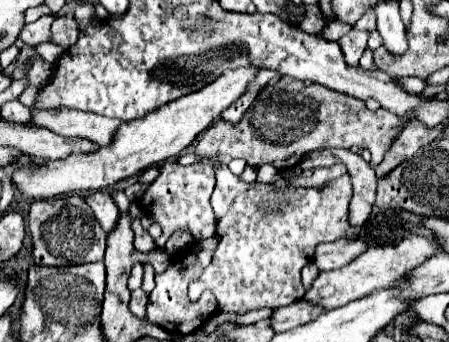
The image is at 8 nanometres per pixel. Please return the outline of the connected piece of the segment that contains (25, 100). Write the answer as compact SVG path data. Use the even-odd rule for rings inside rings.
M27 84L27 86L25 86L25 90L23 90L23 94L21 94L17 100L19 100L21 104L25 104L25 106L29 106L29 108L31 108L31 106L37 102L35 98L37 98L39 90L41 90L39 86L31 86L31 84Z

